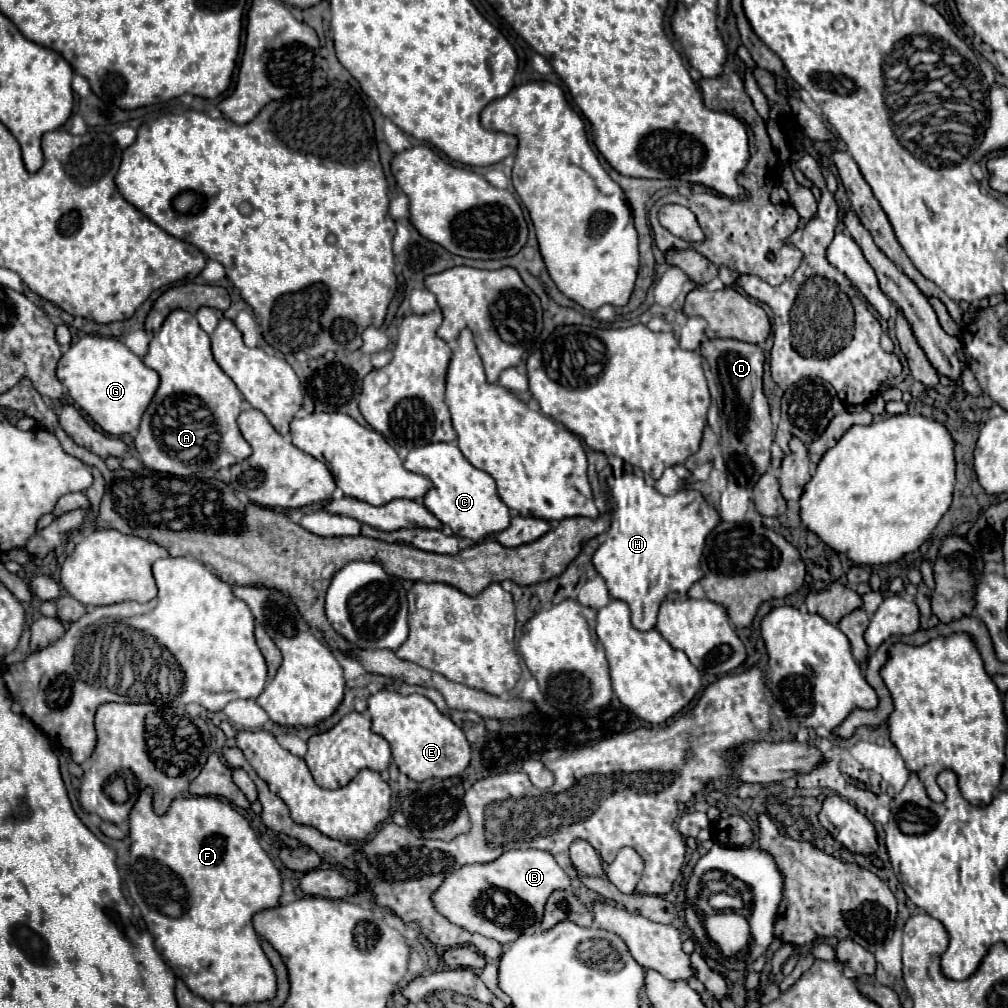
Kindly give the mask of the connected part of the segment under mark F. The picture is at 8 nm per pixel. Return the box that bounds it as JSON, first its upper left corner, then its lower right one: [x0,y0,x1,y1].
[124,789,282,1005]

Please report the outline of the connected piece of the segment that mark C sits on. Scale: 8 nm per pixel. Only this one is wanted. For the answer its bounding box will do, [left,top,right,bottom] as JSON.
[404,443,510,541]

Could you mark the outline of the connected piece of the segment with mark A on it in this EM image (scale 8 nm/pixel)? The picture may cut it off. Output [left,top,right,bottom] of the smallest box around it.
[134,309,252,477]

